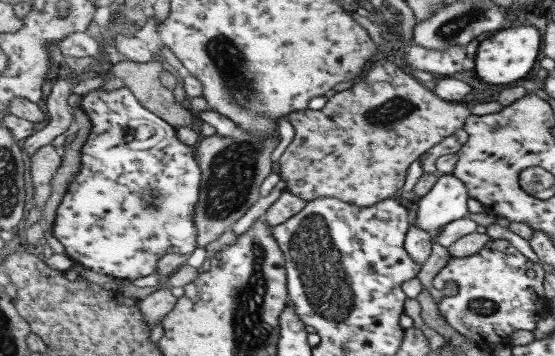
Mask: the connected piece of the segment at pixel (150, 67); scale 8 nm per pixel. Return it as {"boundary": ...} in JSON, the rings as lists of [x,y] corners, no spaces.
{"boundary":[[[149,60],[143,63],[136,61],[119,61],[112,65],[111,72],[114,78],[120,78],[130,93],[134,95],[136,102],[140,104],[146,110],[152,112],[152,114],[163,118],[164,122],[167,122],[174,128],[178,126],[193,127],[196,124],[196,116],[189,109],[187,104],[178,104],[174,97],[172,97],[172,91],[162,86],[160,79],[158,78],[159,72],[162,70],[162,66],[158,61]]]}

